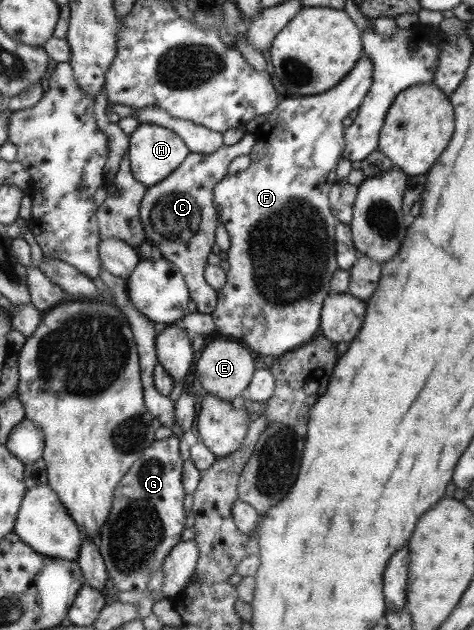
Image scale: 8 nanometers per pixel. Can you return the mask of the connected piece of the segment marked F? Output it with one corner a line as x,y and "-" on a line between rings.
370,56
365,57
356,63
351,73
338,84
338,86
331,88
330,91
321,92
319,95
306,96
306,97
288,97
280,103
280,108
276,107
274,111
268,113
267,119
260,125
254,126
255,145
252,152
249,154
251,158
250,166
238,174
228,174
217,185
215,192
216,206
222,210
220,220
223,221
226,230
230,237
230,248
225,257
230,265
230,270
227,272
227,282
224,288
217,291
219,294
218,307
211,315
214,320
215,327
220,334
230,339
235,339
241,344
246,344
248,348
252,348
256,352
264,356
273,356
280,358
290,351
295,351
298,346
308,344
306,340
312,340
314,334
318,334
318,326
322,320
320,319
320,312
323,312
323,305
330,292
330,280
334,277
334,273
338,271
338,252
334,248
334,226
336,218
332,216
333,210
328,206
328,190
330,186
337,183
336,180
336,166
342,158
342,150
346,150
344,146
344,126
342,120
354,110
360,108
363,100
366,98
371,84
374,82
375,66
374,61

